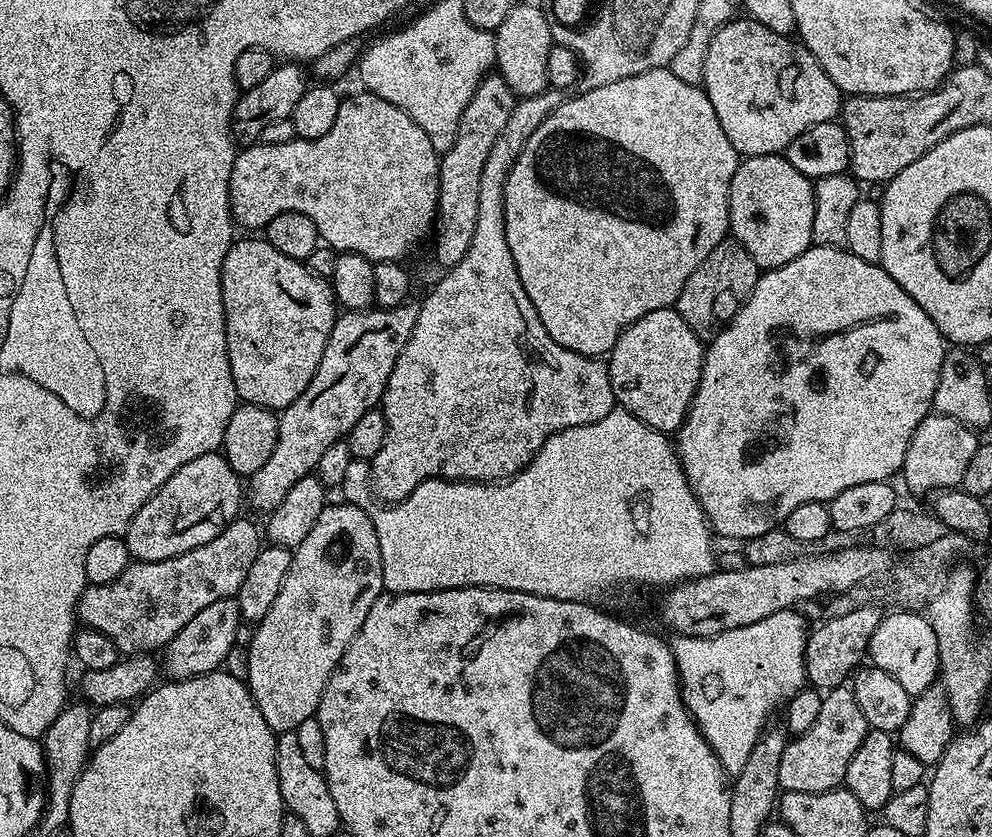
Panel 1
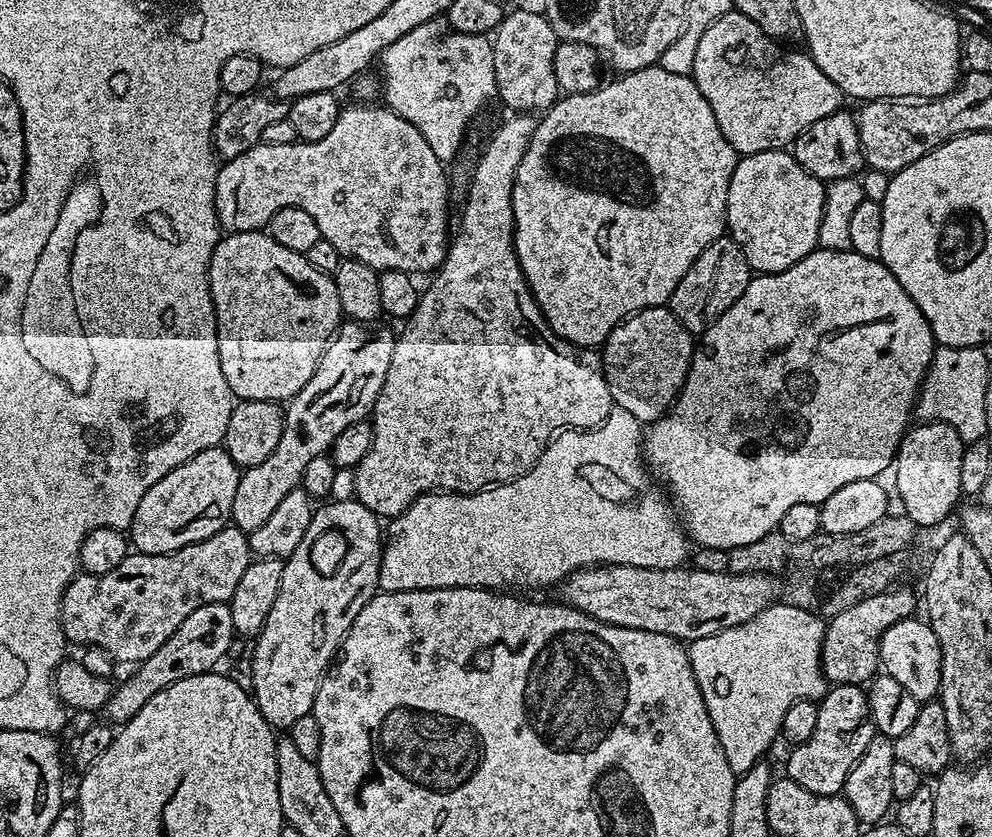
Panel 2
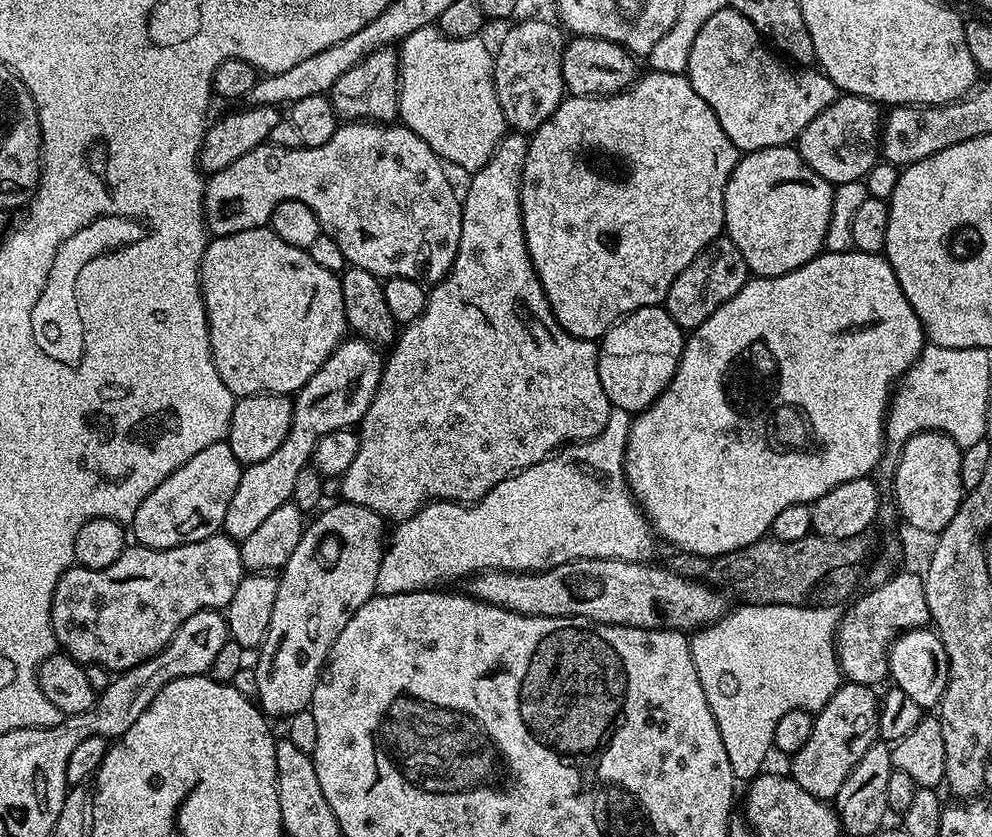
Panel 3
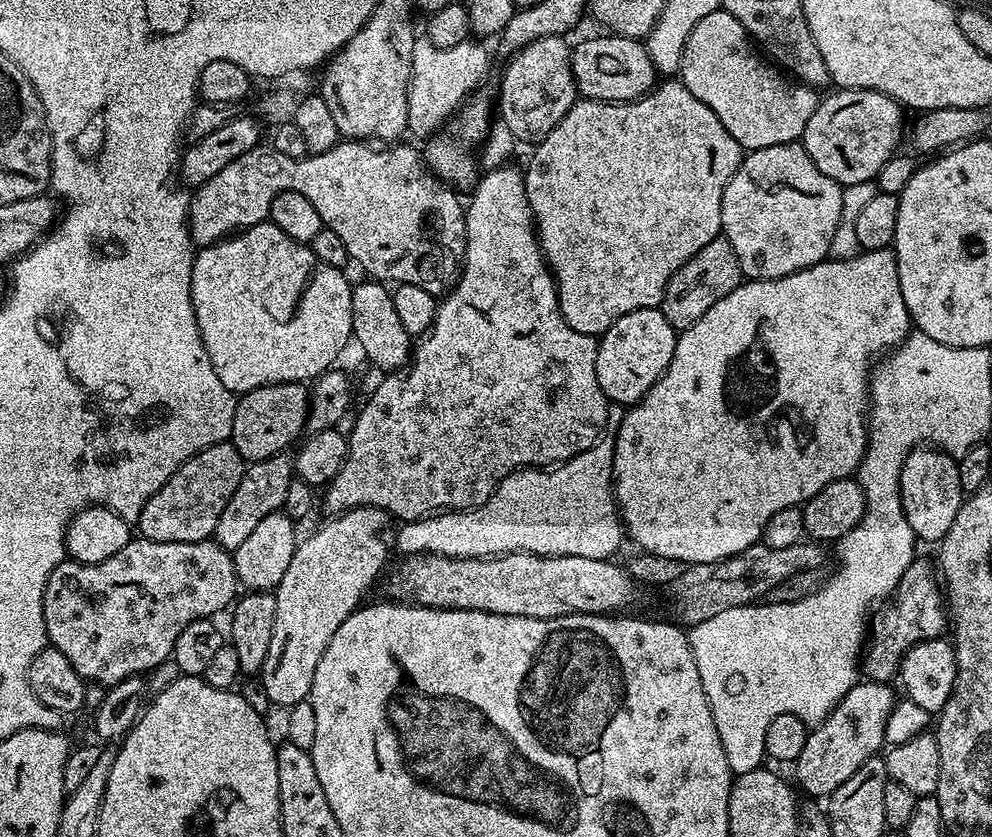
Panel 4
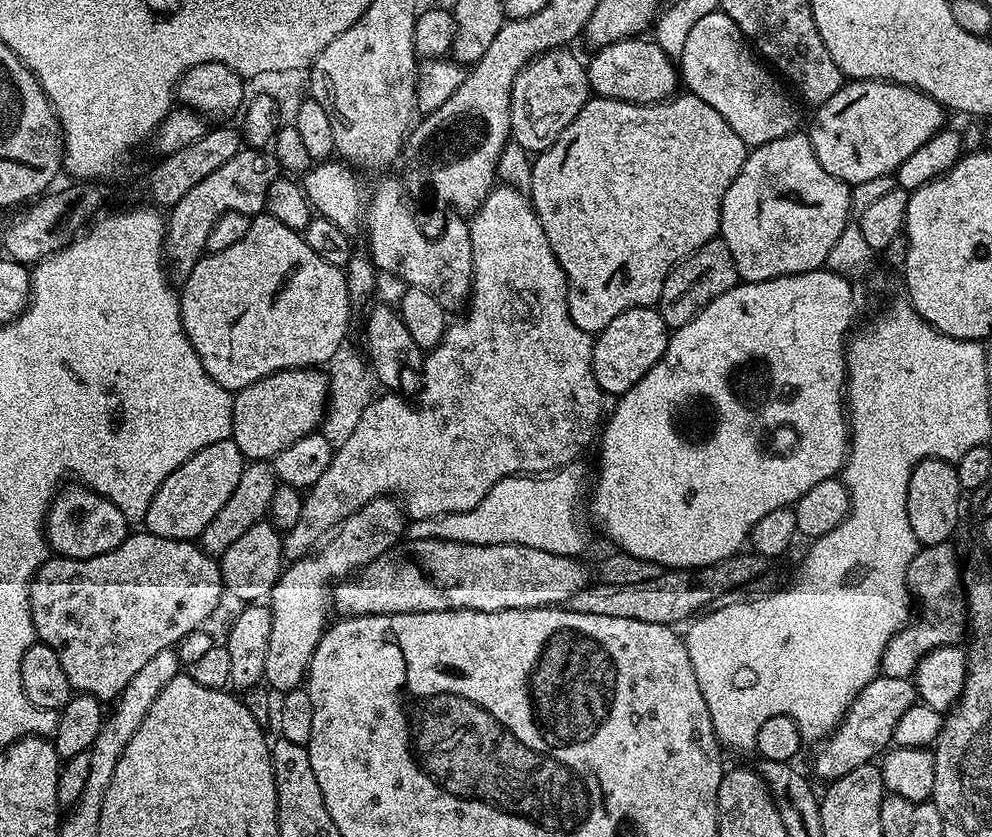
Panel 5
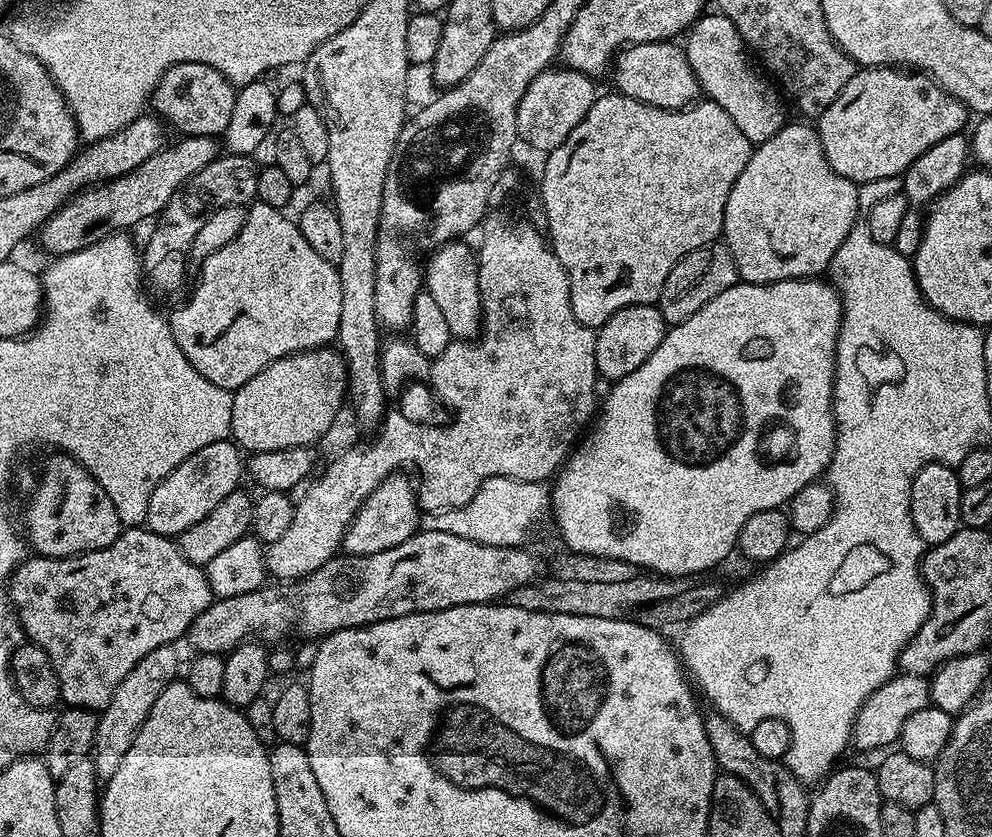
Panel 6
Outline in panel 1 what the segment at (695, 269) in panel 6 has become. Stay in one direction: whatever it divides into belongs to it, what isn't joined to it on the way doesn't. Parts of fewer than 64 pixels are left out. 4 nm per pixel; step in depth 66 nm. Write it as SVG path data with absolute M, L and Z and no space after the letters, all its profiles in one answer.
M725 238L718 246L714 246L714 250L710 250L710 254L706 254L698 270L686 278L686 286L682 286L682 294L678 294L674 305L676 313L701 341L711 341L750 298L760 275L761 268L756 265L754 258L750 258L746 249L735 238Z

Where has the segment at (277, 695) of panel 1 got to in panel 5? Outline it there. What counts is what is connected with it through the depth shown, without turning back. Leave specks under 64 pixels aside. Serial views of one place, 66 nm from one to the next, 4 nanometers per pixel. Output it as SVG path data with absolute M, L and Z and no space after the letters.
M379 496L366 502L362 510L350 514L350 518L346 518L339 529L323 541L318 554L293 560L281 571L280 580L272 587L270 597L272 629L268 635L263 678L263 683L273 693L292 692L305 683L314 650L324 637L324 629L330 624L328 612L332 608L334 585L396 547L405 532L406 513L403 507L393 497Z

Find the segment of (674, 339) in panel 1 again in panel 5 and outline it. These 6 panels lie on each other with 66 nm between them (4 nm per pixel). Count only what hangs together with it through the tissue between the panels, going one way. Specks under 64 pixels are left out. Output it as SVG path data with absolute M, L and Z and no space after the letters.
M655 307L631 308L618 314L610 326L599 332L592 345L592 369L601 392L612 398L629 392L660 361L669 335L670 330Z

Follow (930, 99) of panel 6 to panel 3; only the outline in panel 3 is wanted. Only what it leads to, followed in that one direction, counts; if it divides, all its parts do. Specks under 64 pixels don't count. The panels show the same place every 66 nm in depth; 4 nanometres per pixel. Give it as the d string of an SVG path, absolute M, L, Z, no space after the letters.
M844 94L830 106L826 106L826 110L822 110L822 114L818 114L818 118L814 118L814 122L810 122L810 126L806 126L806 130L802 130L798 141L798 151L806 162L806 166L810 166L810 170L814 170L814 174L826 178L833 186L863 180L872 167L878 163L878 141L881 139L881 127L881 105L861 96Z

